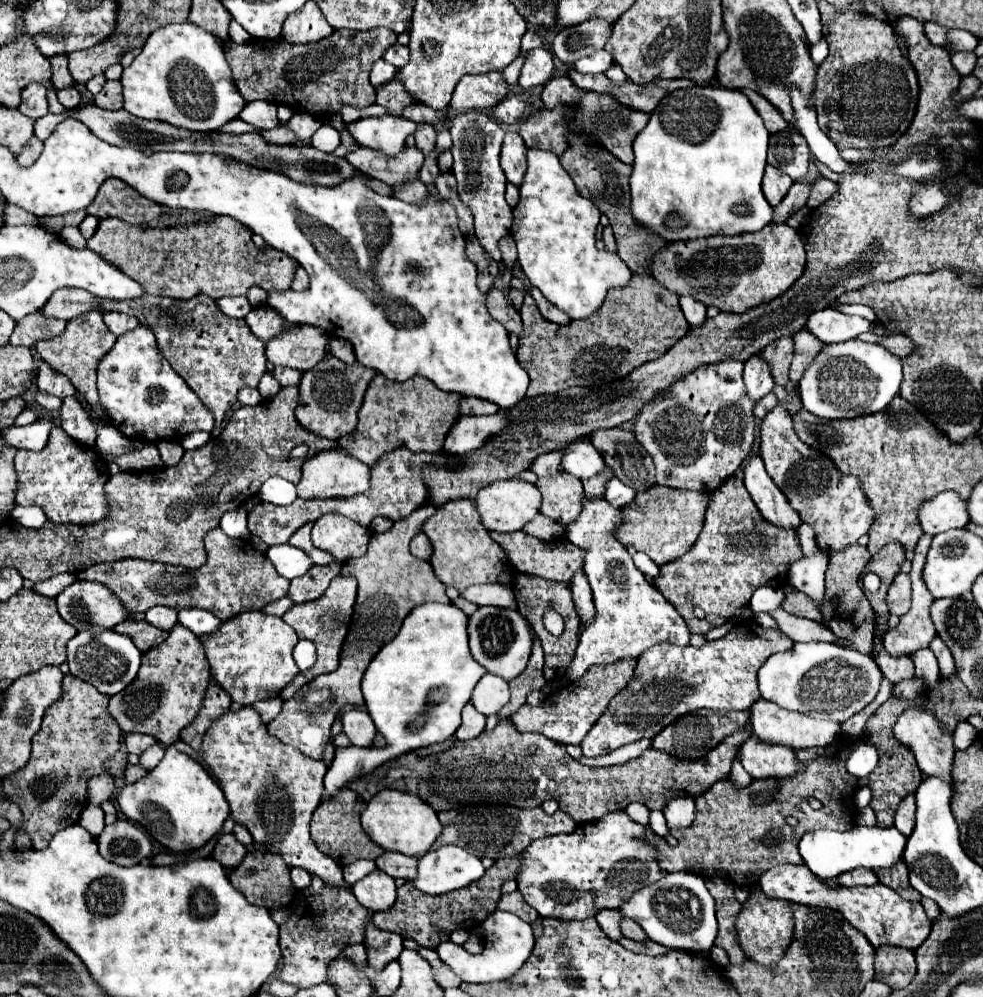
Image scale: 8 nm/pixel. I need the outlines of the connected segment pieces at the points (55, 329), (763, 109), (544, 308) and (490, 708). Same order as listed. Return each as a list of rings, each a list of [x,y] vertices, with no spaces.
[[[35,311],[27,317],[23,317],[17,325],[15,331],[11,335],[11,345],[25,345],[25,347],[33,347],[37,341],[43,339],[53,339],[59,333],[63,333],[67,327],[67,321],[63,319],[55,319],[55,317],[47,317],[41,311]]]
[[[743,89],[743,93],[745,93],[745,95],[749,97],[749,101],[755,105],[755,109],[757,109],[757,113],[761,115],[761,119],[763,119],[763,123],[765,123],[765,127],[767,127],[769,133],[777,133],[777,131],[781,131],[781,129],[787,127],[787,123],[783,121],[783,117],[779,117],[779,111],[777,111],[775,107],[771,107],[771,105],[765,101],[765,97],[761,97],[759,93],[755,93],[755,91],[751,91],[751,89]]]
[[[535,287],[531,289],[531,295],[533,295],[533,299],[535,299],[535,303],[537,303],[539,311],[541,311],[541,315],[543,315],[547,321],[551,321],[551,323],[555,323],[555,325],[569,325],[569,323],[571,323],[571,319],[569,319],[563,311],[555,309],[555,305],[551,305]]]
[[[485,673],[479,679],[471,697],[475,709],[483,715],[499,713],[507,701],[509,701],[509,683],[503,681],[503,677],[491,673]]]

